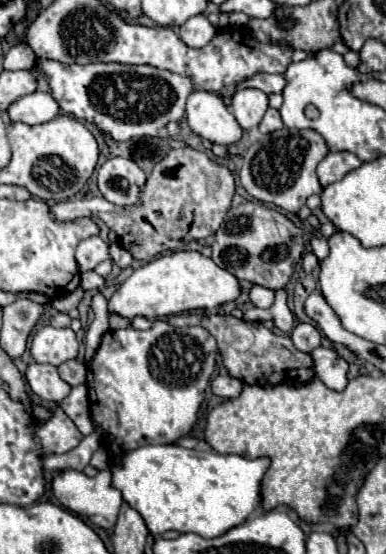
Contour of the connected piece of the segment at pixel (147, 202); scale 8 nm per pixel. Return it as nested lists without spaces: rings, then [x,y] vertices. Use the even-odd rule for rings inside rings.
[[[183,147],[173,149],[161,163],[155,165],[141,191],[139,205],[119,207],[105,201],[103,197],[91,197],[79,201],[53,203],[51,215],[55,221],[61,223],[97,215],[109,225],[109,229],[117,233],[119,239],[123,239],[123,247],[129,249],[135,259],[151,261],[163,251],[183,249],[189,241],[199,241],[215,235],[231,207],[233,193],[235,183],[227,167],[219,167],[203,151]]]

